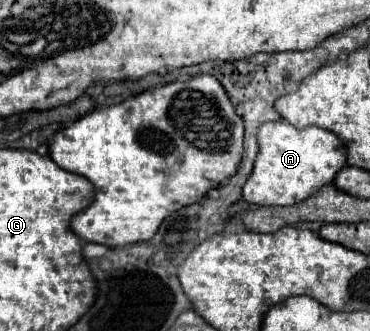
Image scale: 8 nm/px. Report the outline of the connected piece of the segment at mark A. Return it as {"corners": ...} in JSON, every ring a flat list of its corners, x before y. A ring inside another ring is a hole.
{"corners":[[279,119,263,123,257,131,257,157,253,171,245,181,241,195,253,205,293,205,307,199,319,187,329,185,335,173,345,165,345,147,337,135,321,127,297,129]]}

